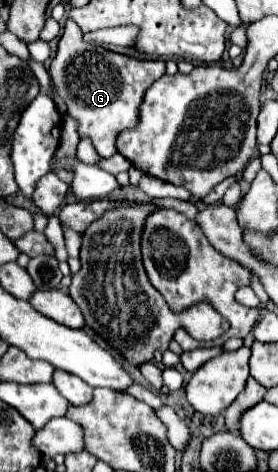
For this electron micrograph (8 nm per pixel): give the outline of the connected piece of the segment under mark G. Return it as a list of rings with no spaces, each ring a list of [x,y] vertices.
[[[67,19],[49,75],[67,103],[67,113],[79,121],[79,135],[91,137],[93,147],[101,157],[111,157],[117,153],[117,135],[139,123],[139,105],[143,95],[165,75],[165,61],[141,61],[85,43],[77,23]]]

